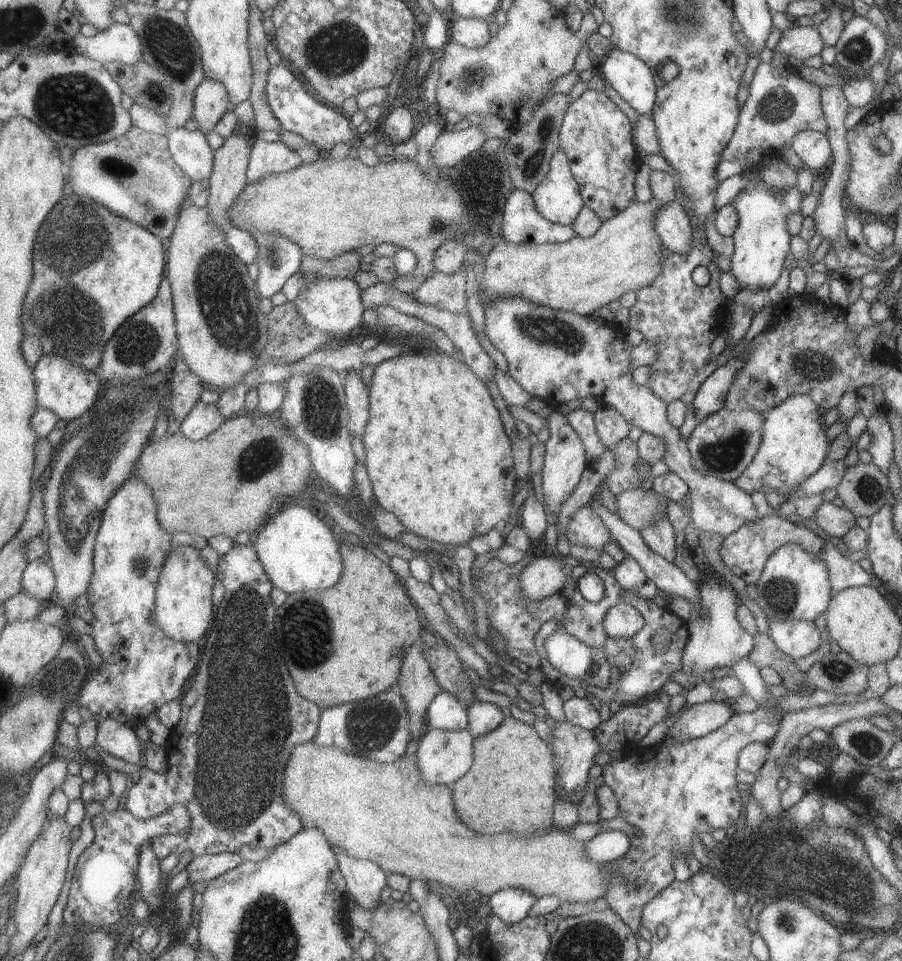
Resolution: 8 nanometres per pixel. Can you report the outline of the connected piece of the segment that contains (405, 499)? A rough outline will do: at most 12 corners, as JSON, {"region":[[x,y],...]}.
{"region":[[445,353],[373,371],[375,503],[464,545],[519,481],[485,384]]}

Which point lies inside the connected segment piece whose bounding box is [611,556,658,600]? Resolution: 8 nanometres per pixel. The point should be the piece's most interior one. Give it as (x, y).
(627, 573)

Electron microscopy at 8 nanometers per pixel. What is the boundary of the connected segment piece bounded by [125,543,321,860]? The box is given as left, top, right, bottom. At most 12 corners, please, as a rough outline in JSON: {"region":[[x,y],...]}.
{"region":[[255,546],[224,596],[163,773],[125,808],[190,811],[161,860],[303,829],[283,774],[321,711],[295,692]]}

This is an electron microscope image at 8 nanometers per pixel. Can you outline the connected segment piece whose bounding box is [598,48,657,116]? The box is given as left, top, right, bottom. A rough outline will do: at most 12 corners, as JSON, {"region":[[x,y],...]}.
{"region":[[613,48],[598,66],[603,79],[639,115],[657,92],[651,69]]}

